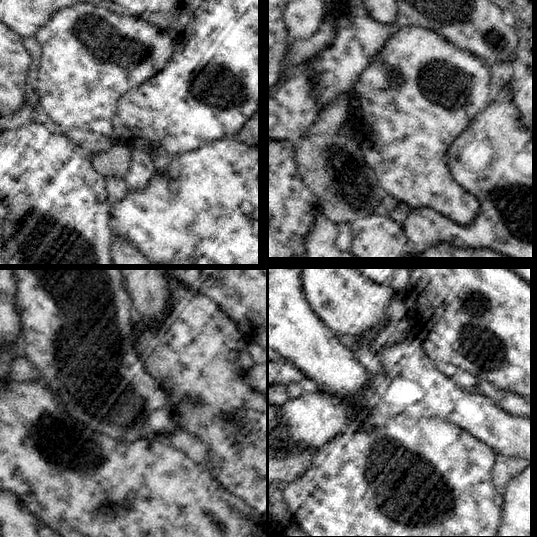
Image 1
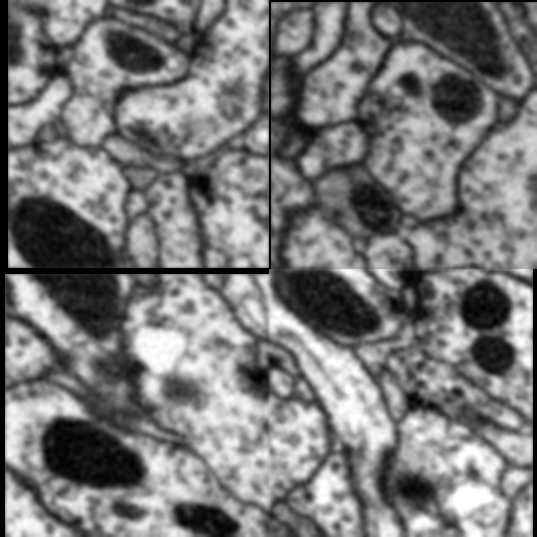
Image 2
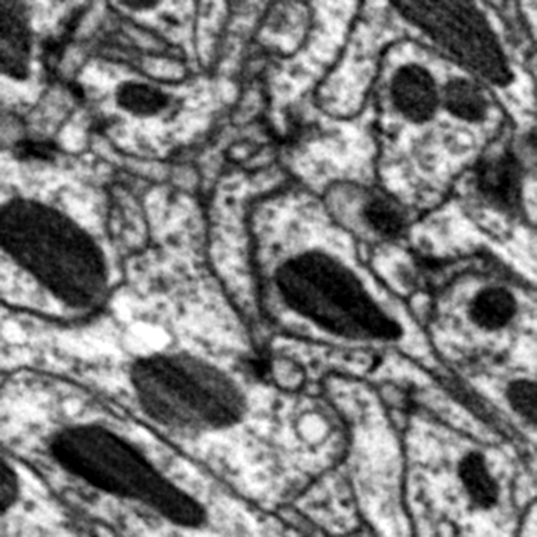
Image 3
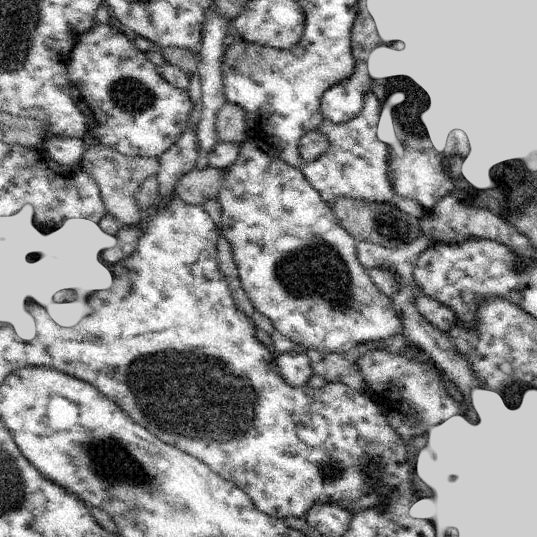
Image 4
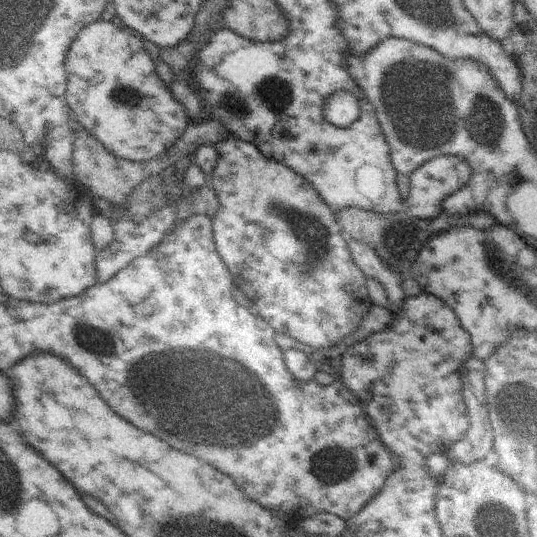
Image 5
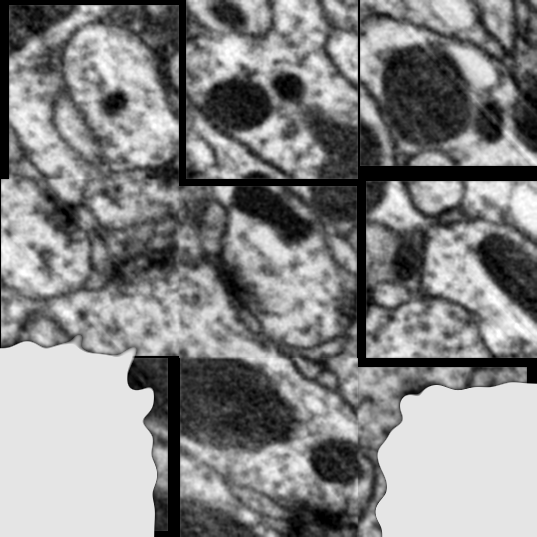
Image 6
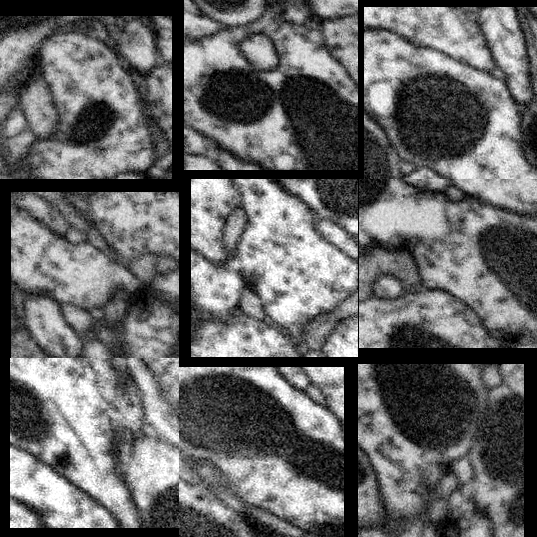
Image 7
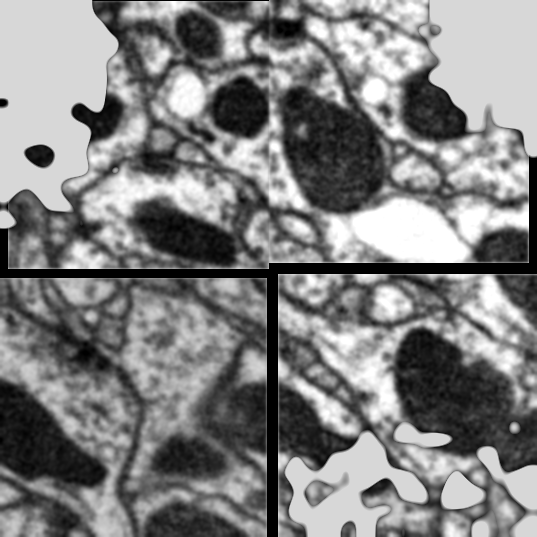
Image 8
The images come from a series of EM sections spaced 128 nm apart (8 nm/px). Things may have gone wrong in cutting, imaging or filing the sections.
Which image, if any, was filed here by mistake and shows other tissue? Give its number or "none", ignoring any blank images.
none

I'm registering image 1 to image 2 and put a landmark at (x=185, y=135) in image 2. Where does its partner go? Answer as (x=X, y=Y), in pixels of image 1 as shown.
(x=167, y=131)

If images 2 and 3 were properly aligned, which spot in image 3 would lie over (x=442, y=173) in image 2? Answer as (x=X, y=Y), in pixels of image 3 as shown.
(x=440, y=171)

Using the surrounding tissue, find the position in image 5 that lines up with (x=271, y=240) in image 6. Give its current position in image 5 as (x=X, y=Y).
(x=273, y=233)

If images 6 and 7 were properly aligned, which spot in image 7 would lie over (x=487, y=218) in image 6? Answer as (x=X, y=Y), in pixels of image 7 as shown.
(x=481, y=206)

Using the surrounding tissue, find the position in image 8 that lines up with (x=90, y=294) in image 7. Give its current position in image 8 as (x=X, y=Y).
(x=77, y=290)

